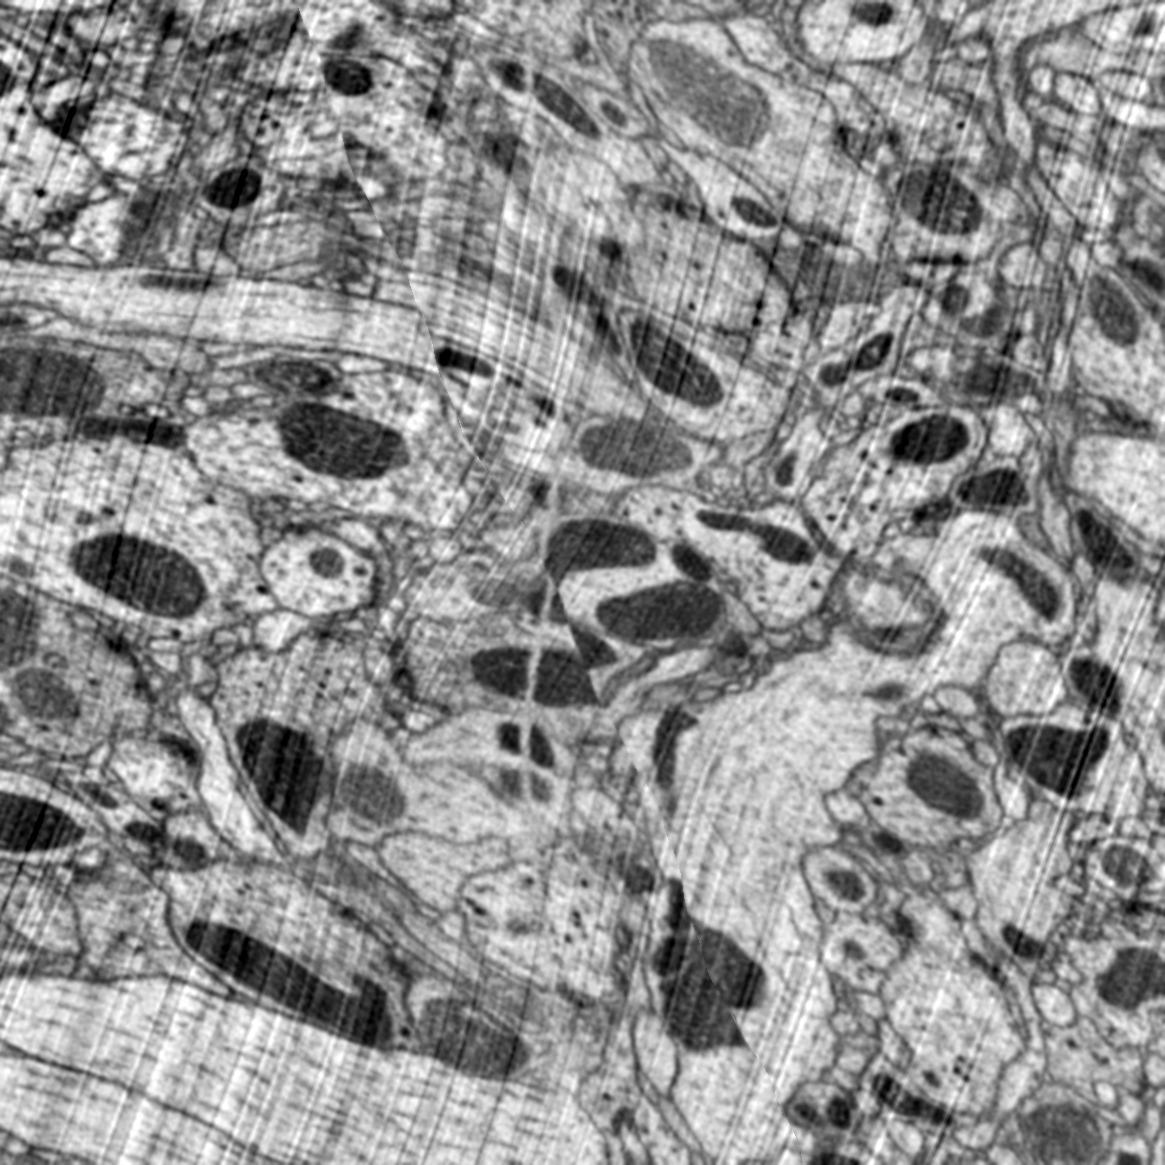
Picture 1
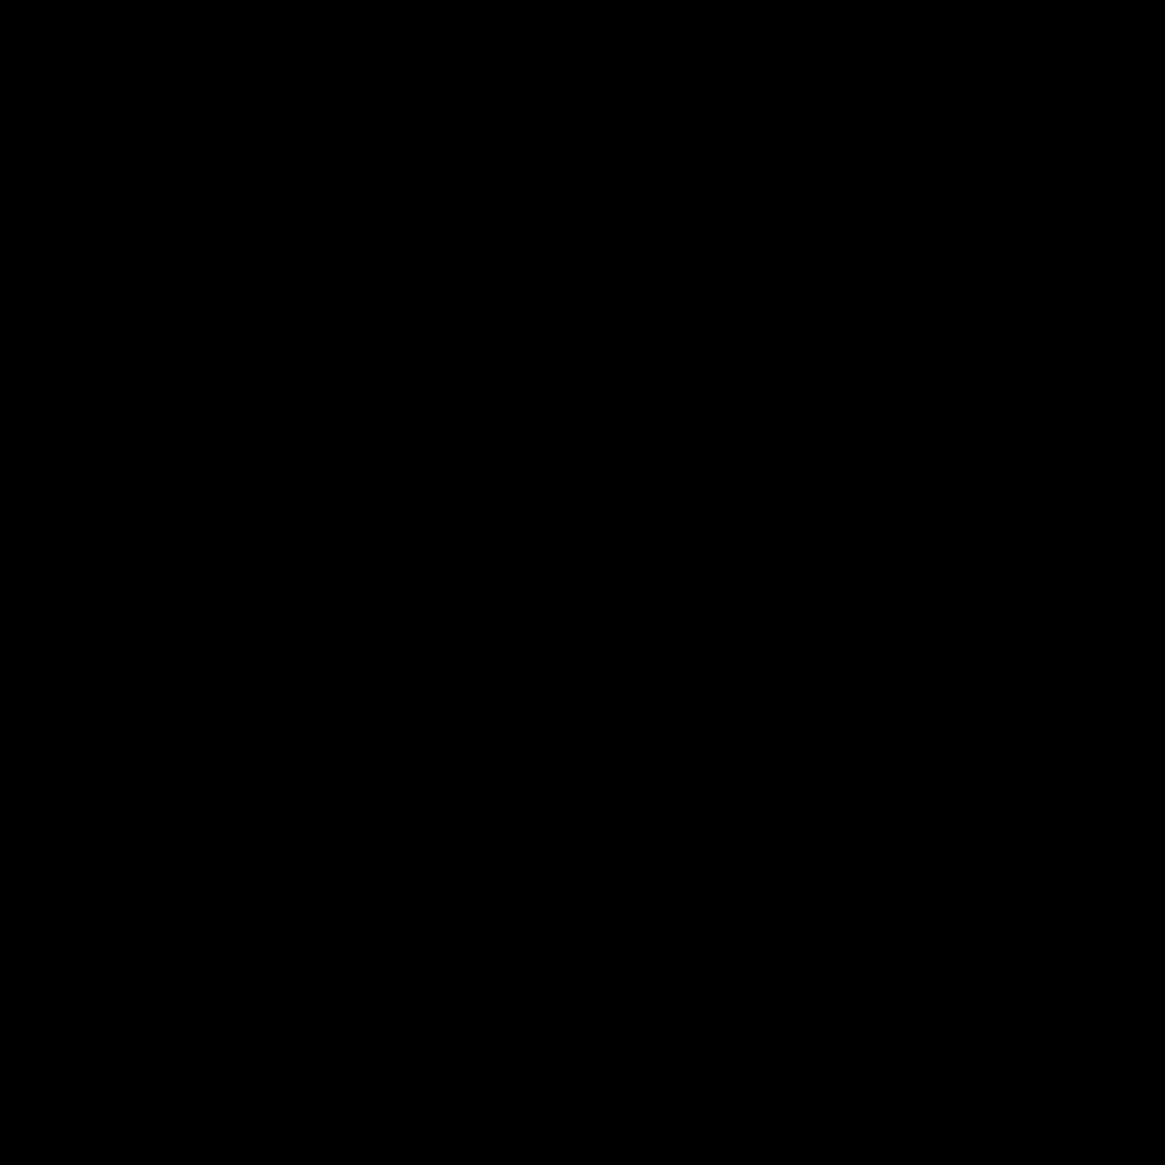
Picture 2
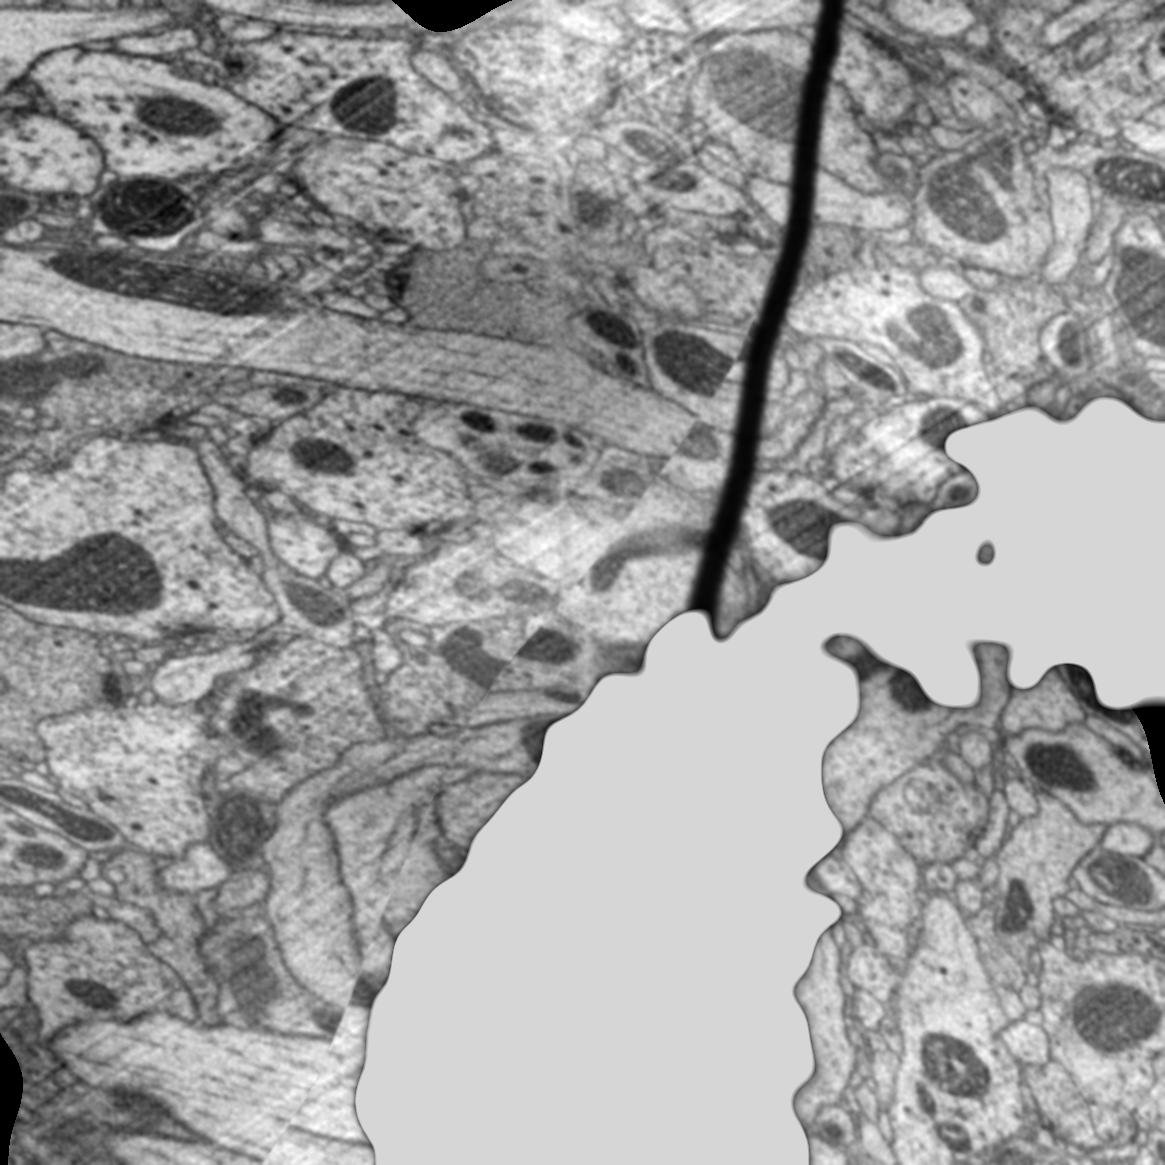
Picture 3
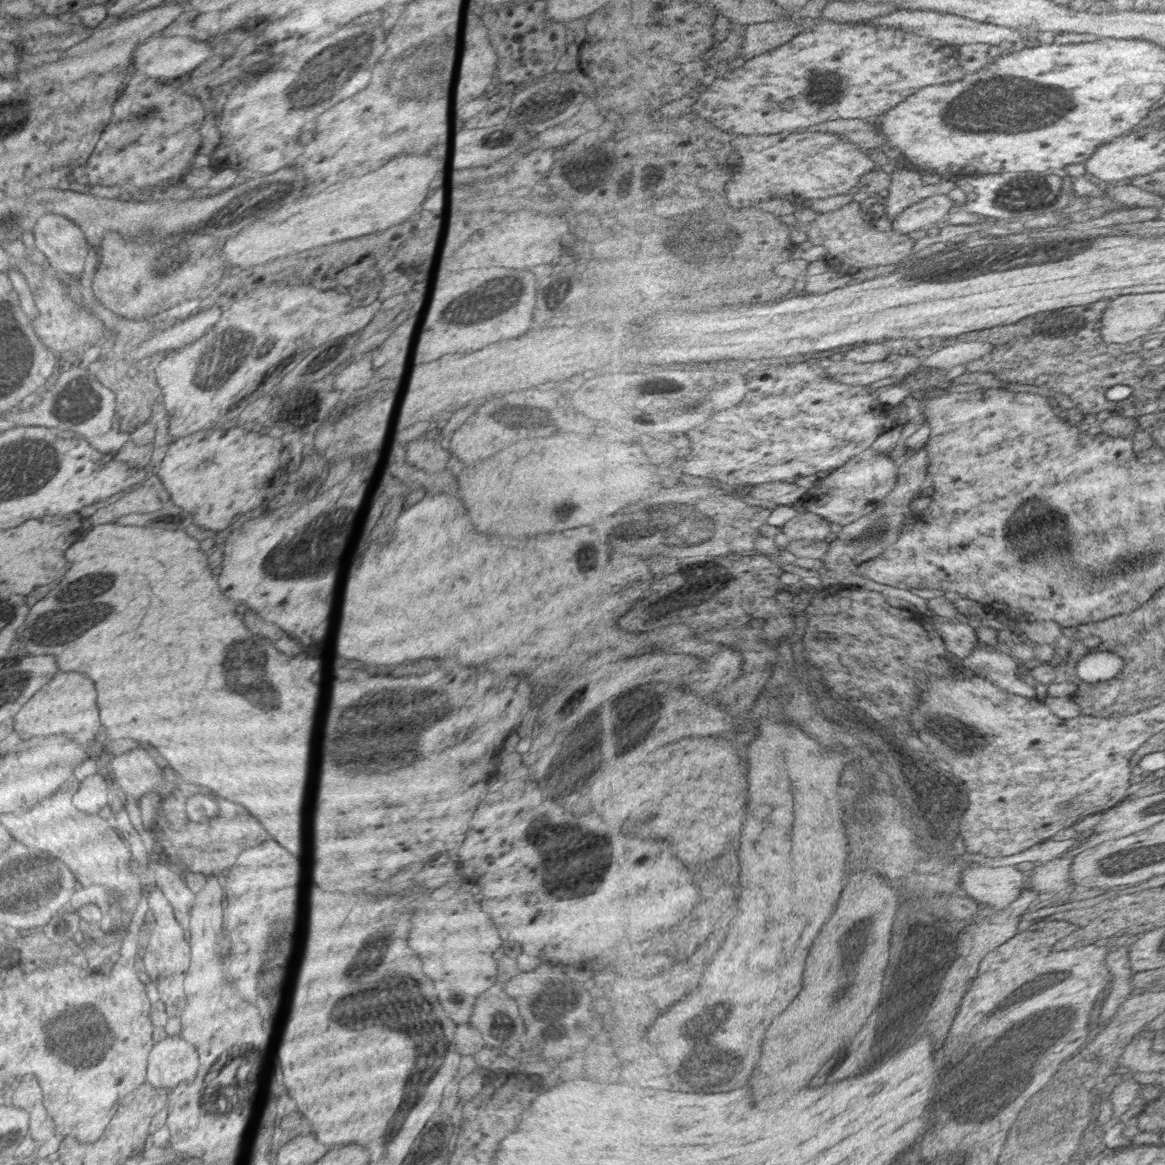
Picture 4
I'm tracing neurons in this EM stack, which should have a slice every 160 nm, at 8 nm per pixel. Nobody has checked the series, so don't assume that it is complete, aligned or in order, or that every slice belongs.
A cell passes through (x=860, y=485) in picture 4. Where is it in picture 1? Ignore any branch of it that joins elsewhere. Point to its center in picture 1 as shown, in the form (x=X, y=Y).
(x=308, y=571)

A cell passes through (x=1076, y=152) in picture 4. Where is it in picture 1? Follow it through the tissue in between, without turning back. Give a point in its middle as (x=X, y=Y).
(x=127, y=141)

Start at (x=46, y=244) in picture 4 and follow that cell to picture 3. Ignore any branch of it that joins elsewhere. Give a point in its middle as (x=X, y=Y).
(x=1072, y=208)

